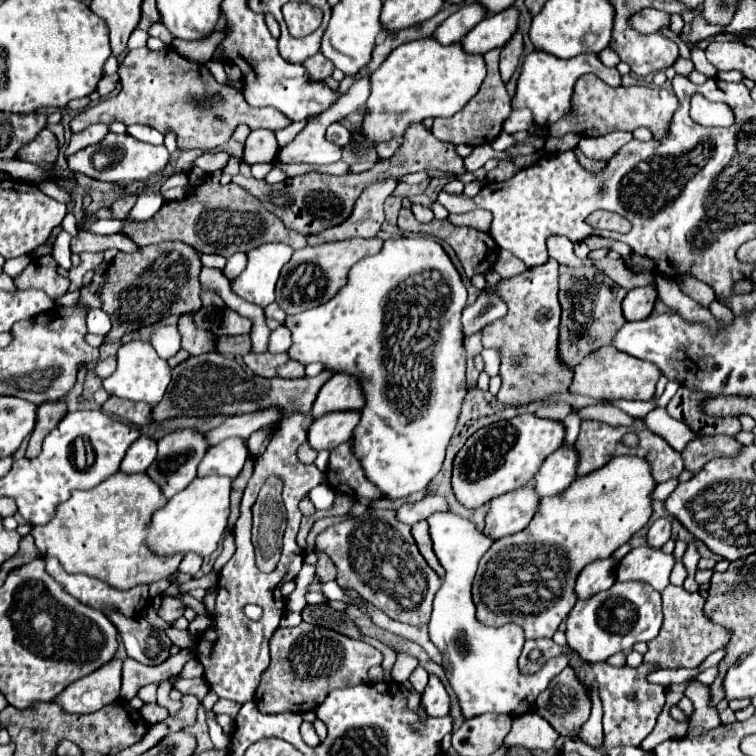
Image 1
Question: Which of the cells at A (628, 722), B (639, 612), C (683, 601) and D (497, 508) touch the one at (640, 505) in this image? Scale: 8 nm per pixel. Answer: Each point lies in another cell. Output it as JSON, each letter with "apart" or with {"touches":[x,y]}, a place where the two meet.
{"A":{"touches":[538,637]},"B":{"touches":[570,609]},"C":"apart","D":{"touches":[524,527]}}

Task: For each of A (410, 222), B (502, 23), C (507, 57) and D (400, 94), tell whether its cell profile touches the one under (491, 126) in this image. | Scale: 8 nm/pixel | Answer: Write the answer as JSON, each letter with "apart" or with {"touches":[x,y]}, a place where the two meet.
{"A":"apart","B":{"touches":[491,50]},"C":{"touches":[499,68]},"D":{"touches":[472,97]}}

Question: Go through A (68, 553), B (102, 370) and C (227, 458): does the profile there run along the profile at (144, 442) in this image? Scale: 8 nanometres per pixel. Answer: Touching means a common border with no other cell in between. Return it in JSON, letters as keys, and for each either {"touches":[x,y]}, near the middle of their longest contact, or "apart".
{"A":{"touches":[132,473]},"B":"apart","C":"apart"}

